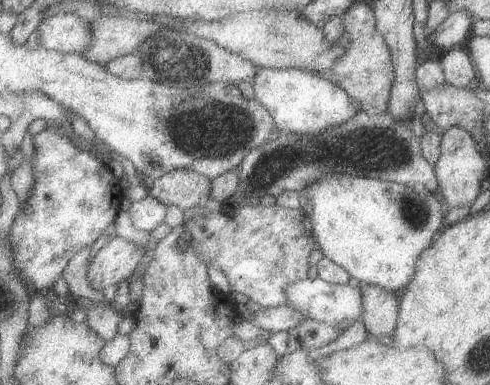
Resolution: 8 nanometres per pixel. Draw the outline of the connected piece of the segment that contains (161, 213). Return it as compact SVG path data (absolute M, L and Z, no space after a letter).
M151 195L142 202L133 203L129 215L136 228L151 234L166 222L169 210L167 204Z

